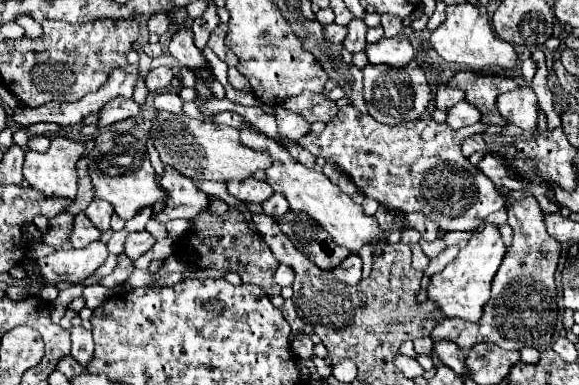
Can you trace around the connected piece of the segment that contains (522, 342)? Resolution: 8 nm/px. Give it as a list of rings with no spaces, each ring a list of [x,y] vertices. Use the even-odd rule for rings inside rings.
[[[506,198],[506,212],[508,224],[514,230],[514,242],[492,280],[492,298],[486,302],[480,322],[472,324],[458,318],[446,318],[432,330],[432,340],[452,340],[462,350],[478,342],[494,342],[506,350],[520,350],[524,346],[544,350],[552,344],[558,318],[554,272],[562,252],[560,242],[546,232],[542,208],[536,198]]]

